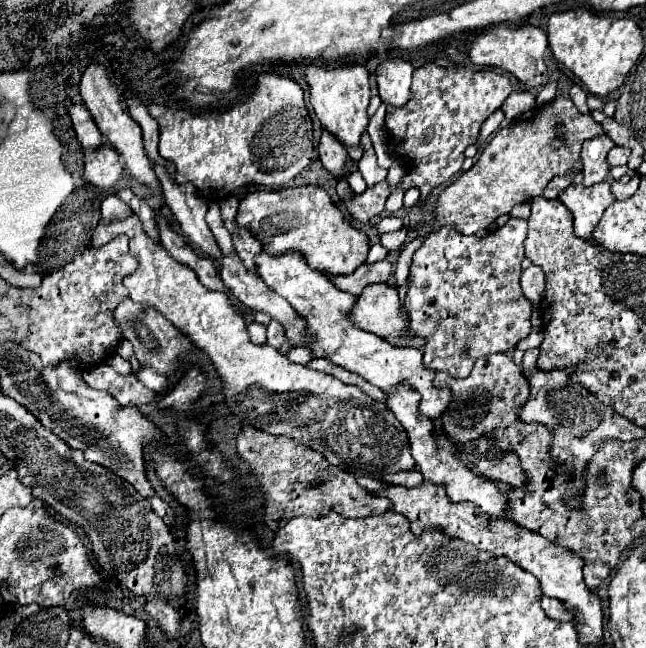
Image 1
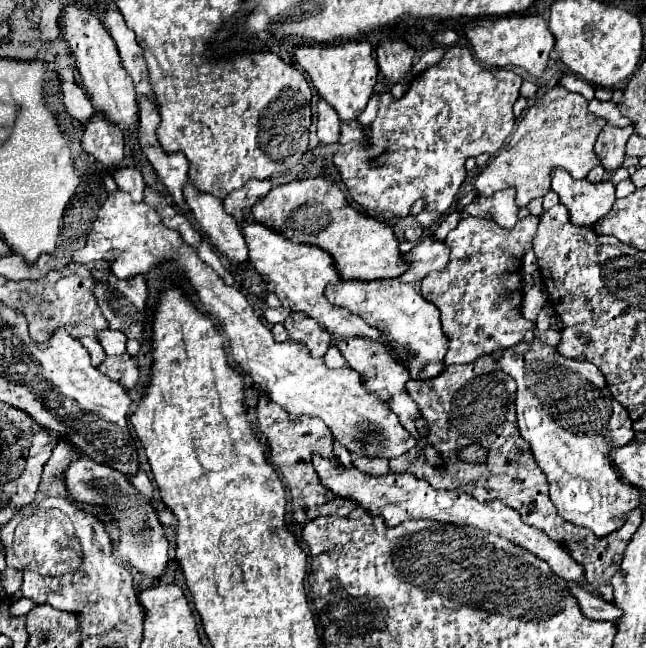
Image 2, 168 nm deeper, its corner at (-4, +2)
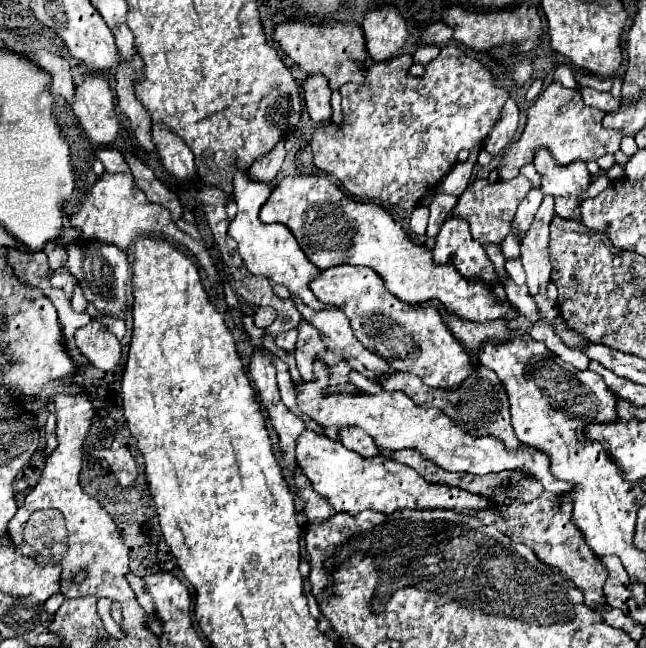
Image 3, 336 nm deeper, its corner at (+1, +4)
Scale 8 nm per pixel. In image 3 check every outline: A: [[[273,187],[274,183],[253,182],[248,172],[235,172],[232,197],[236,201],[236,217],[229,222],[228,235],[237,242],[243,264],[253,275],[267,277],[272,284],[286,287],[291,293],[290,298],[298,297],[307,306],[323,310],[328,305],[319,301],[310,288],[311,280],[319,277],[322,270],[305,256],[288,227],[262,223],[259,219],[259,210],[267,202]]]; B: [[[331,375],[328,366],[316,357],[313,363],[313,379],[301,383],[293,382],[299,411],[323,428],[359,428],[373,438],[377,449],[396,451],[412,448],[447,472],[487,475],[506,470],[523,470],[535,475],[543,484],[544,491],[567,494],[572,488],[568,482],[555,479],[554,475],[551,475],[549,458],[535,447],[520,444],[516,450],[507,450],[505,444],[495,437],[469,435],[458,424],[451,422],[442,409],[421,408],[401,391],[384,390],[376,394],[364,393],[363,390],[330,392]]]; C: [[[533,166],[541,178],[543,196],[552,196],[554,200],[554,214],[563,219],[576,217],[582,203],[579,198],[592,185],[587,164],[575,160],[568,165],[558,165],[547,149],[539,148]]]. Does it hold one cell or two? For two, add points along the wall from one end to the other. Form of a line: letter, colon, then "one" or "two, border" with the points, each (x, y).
A: one
B: one
C: one

